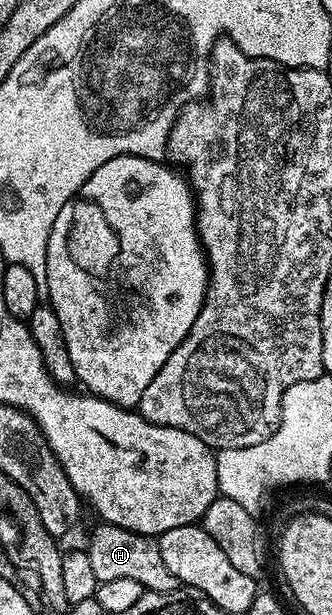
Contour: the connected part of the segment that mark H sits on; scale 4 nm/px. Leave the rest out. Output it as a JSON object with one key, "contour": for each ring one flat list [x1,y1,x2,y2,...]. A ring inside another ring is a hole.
{"contour":[[102,522,96,525,91,532,91,541,85,544,85,551,89,554,93,574,97,574,100,582,113,578,133,578,133,582,141,582,141,586,148,592,173,592,180,587,178,578,161,558,158,539,125,530,121,526]]}

